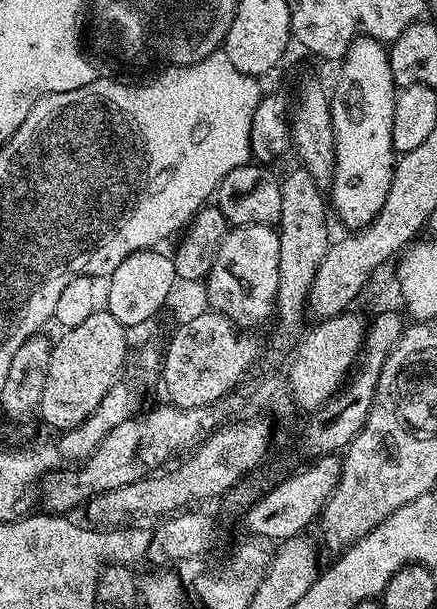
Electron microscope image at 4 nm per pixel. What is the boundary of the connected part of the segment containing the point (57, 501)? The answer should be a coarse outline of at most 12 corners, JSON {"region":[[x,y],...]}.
{"region":[[164,404],[116,424],[77,468],[40,480],[66,516],[140,480],[207,433],[201,409]]}

